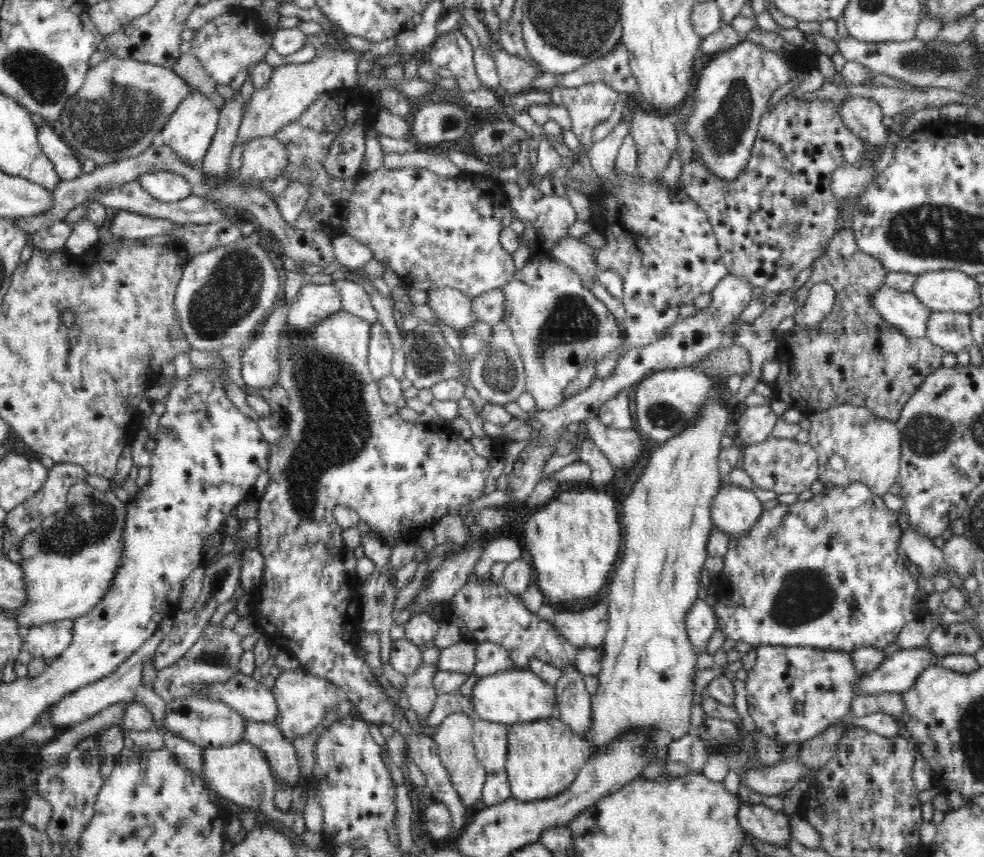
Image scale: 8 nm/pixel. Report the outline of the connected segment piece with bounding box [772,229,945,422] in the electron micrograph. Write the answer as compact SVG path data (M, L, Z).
M851 229L837 231L832 240L829 242L828 248L826 248L824 254L822 255L823 256L820 256L820 258L812 264L812 272L808 279L808 284L806 284L804 288L808 290L808 288L813 287L819 282L830 284L830 286L834 287L834 291L837 292L834 306L832 308L832 312L830 312L830 314L828 314L822 322L818 322L818 324L814 324L812 326L795 325L791 333L784 333L778 337L780 342L778 343L774 359L778 361L778 364L780 365L780 372L778 378L775 380L774 384L772 384L775 396L784 402L788 409L800 408L804 418L811 416L813 413L828 410L833 406L851 404L854 406L866 407L876 416L896 422L900 416L903 406L906 404L906 401L918 390L918 387L925 381L925 378L928 377L929 374L932 374L934 370L943 366L942 357L945 353L944 349L940 348L940 346L936 346L926 336L920 338L910 338L906 336L893 324L890 324L884 317L882 317L876 309L874 309L874 305L870 303L870 298L874 296L874 292L876 292L880 286L884 286L884 278L886 278L887 270L876 258L869 256L869 254L862 252L858 248L858 245L856 245L856 237L854 237L854 233Z

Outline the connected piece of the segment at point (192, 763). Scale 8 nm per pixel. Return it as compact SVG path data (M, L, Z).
M162 733L164 735L165 748L174 753L177 763L191 770L196 776L202 777L204 748L174 733Z

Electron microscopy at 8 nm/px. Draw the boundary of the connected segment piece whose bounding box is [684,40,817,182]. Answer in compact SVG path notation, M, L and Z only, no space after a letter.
M741 41L734 49L724 53L718 53L700 71L696 89L692 98L695 102L692 114L688 116L684 124L684 132L688 134L693 146L693 154L705 164L705 167L720 180L730 182L736 180L742 168L748 164L754 140L759 130L759 123L767 110L770 97L773 92L786 82L796 77L796 73L802 71L804 66L814 64L817 67L814 51L804 54L801 51L789 49L784 56L778 56L773 52L764 50L760 45L752 42Z

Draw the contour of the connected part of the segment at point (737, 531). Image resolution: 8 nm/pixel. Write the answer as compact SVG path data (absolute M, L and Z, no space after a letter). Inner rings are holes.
M727 483L722 484L710 507L714 528L734 538L749 532L760 519L762 511L762 503L754 495L754 490Z

